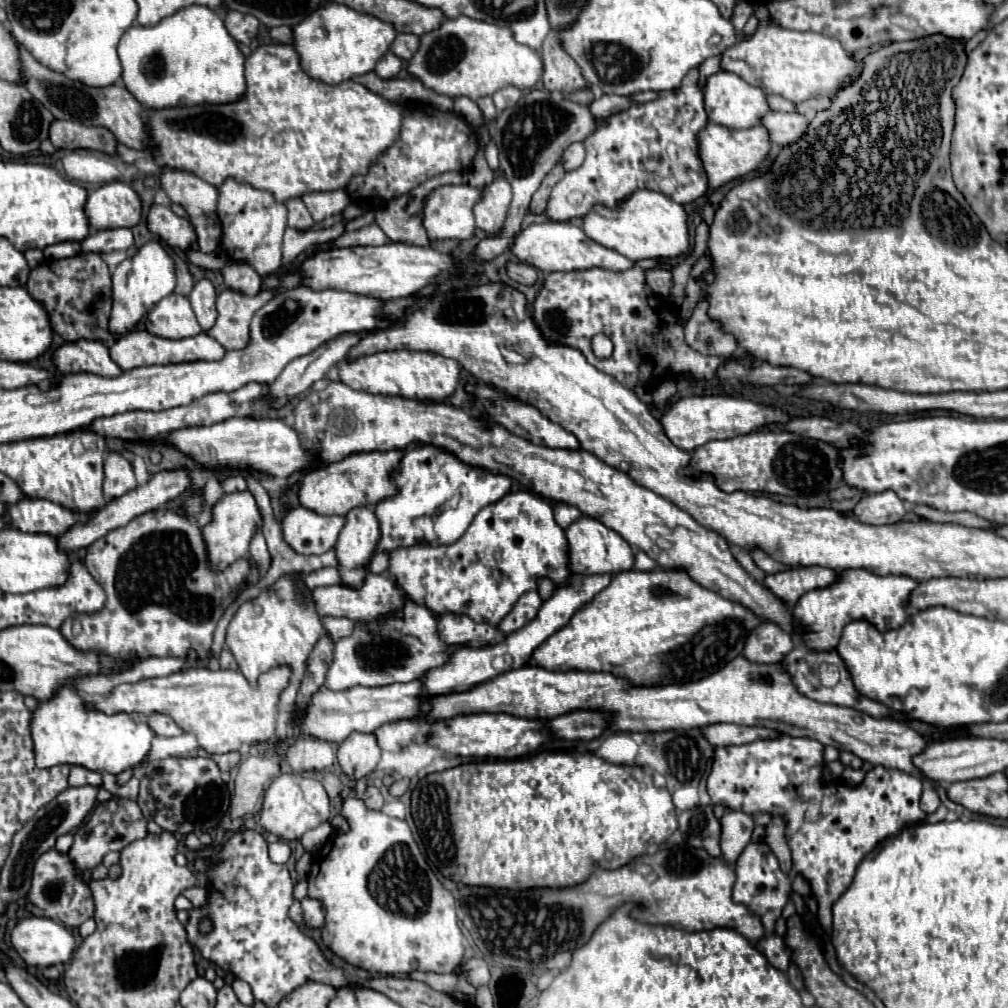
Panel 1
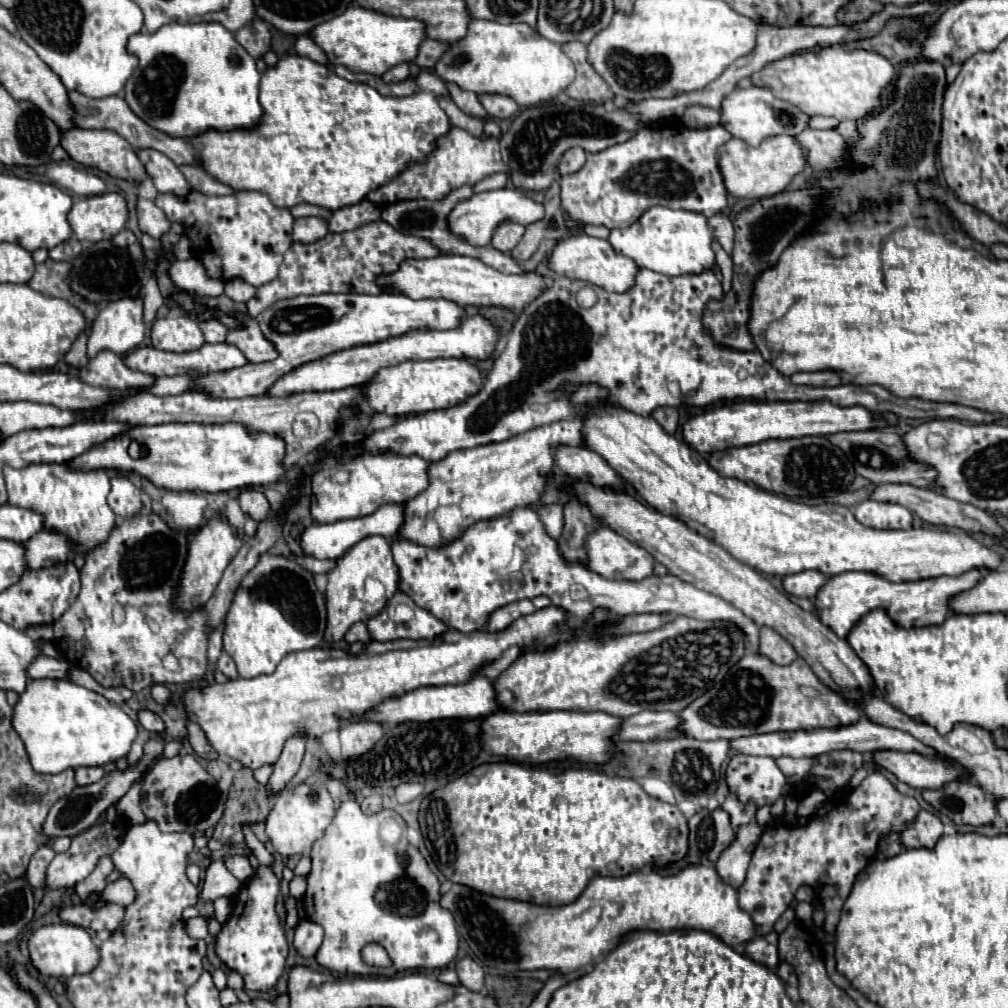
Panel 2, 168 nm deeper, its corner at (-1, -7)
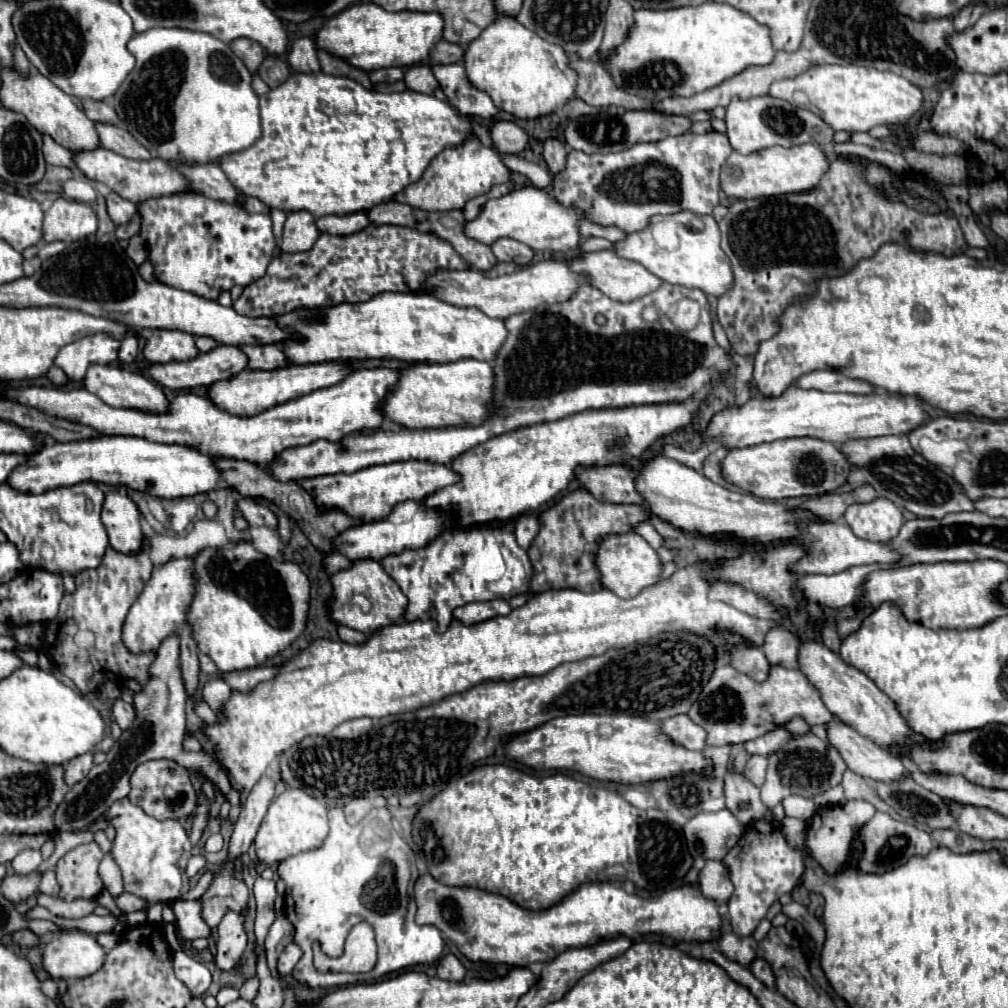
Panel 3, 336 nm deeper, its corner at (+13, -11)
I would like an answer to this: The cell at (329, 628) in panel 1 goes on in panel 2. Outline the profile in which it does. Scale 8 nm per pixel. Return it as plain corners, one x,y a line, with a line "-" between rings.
355,623
355,625
347,631
345,639
347,639
347,643
355,643
355,641
367,643
367,641
371,639
371,635
369,635
369,629
367,629
365,623

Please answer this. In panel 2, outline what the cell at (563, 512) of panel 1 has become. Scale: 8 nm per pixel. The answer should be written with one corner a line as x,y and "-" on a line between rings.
541,505
537,513
541,517
541,523
543,523
547,535
557,539
559,533
563,531
563,509
561,509
561,505

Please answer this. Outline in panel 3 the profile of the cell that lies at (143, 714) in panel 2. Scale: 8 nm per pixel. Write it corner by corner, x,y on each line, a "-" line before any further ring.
117,699
117,701
113,703
113,715
115,715
117,725
119,725
123,731
129,729
129,725
133,725
133,721
135,721
135,709
133,709
133,705
125,703
123,699

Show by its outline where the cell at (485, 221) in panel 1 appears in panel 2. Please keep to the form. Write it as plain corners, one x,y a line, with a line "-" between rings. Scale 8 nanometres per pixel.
505,221
503,225
499,225
499,229
495,231
495,237
491,241
491,245
503,253
509,253
523,237
525,233
525,227
521,225
515,225
511,221

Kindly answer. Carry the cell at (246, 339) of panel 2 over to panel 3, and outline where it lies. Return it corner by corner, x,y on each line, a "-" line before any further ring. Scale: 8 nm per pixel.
267,343
267,345
241,345
239,349
249,359
247,369
253,369
253,371
255,369
271,371
271,369
287,365
287,359
285,359
281,347
275,345
275,343

